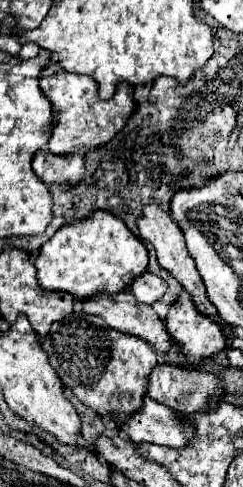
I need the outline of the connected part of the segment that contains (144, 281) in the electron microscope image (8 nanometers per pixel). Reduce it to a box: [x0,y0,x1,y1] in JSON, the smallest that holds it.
[129,272,167,305]

